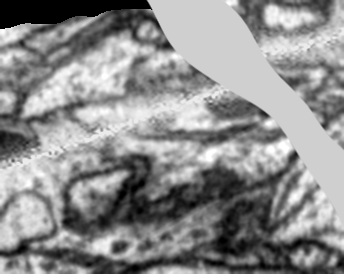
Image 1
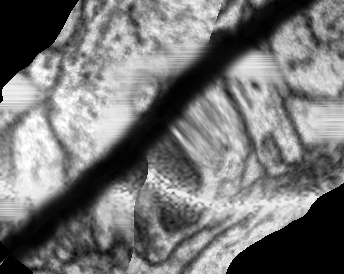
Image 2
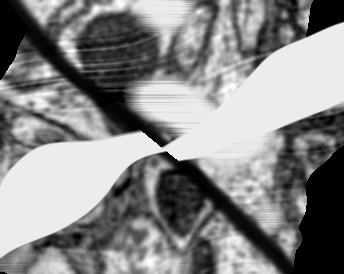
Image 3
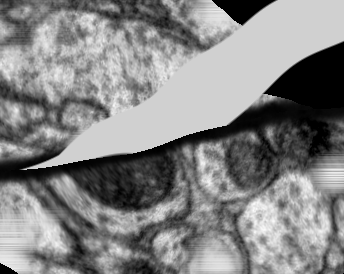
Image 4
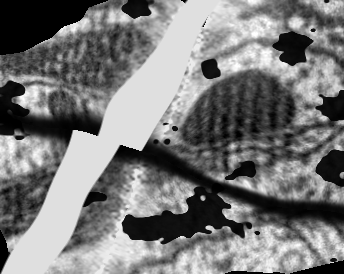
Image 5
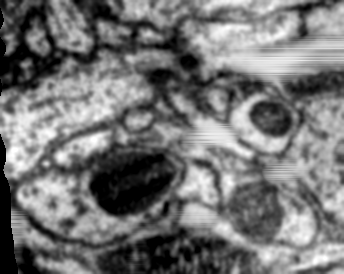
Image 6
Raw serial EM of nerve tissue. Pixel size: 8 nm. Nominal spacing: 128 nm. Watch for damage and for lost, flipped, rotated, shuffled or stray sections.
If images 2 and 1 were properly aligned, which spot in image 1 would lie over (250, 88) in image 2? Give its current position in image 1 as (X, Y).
(288, 191)

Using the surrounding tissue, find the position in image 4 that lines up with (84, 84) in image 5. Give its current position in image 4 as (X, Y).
(159, 273)

